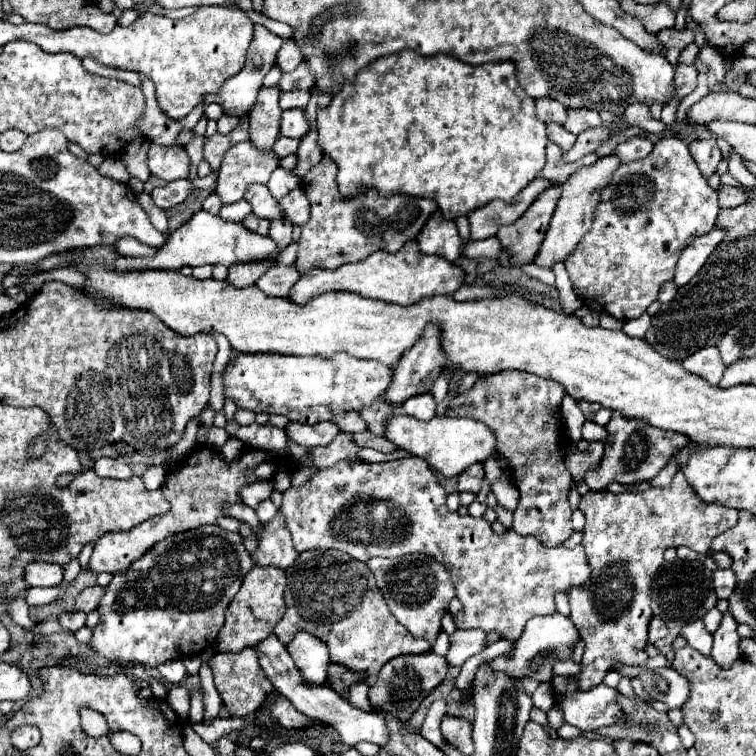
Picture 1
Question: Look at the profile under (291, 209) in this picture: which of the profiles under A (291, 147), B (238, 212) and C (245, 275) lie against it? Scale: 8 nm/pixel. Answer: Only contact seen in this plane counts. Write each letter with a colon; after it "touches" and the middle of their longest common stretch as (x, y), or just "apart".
A: apart
B: apart
C: apart

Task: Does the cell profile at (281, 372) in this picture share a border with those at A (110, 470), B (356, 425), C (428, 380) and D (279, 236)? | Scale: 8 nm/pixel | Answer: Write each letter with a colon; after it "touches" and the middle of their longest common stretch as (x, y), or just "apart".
A: apart
B: touches (346, 412)
C: touches (390, 381)
D: apart

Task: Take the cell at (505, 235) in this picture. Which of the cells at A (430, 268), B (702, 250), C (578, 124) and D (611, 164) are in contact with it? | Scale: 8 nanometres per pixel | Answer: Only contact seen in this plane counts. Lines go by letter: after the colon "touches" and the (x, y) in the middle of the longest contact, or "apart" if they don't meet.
A: apart
B: apart
C: apart
D: touches (549, 223)

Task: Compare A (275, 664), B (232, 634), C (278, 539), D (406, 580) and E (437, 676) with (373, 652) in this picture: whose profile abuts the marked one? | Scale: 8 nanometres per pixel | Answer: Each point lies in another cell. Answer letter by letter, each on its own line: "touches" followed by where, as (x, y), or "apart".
A: touches (279, 639)
B: touches (284, 600)
C: touches (293, 563)
D: touches (391, 611)
E: touches (398, 656)

